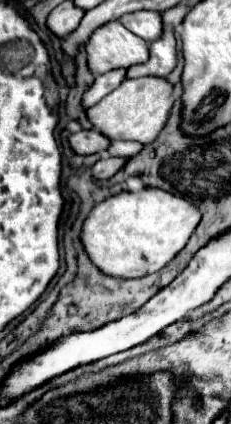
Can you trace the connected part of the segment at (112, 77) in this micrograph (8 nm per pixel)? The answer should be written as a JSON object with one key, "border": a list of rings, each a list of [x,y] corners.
{"border":[[[115,68],[111,72],[105,72],[105,74],[99,74],[93,82],[93,86],[85,92],[83,96],[83,106],[85,108],[91,108],[93,104],[97,104],[103,96],[107,96],[109,92],[113,92],[123,80],[125,80],[125,68]]]}

